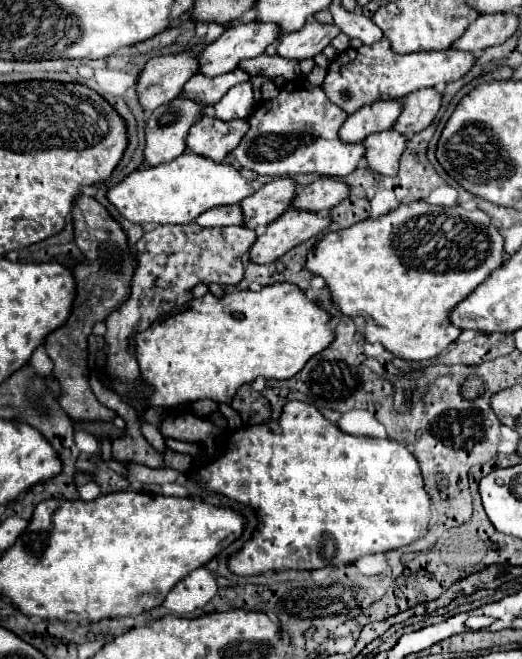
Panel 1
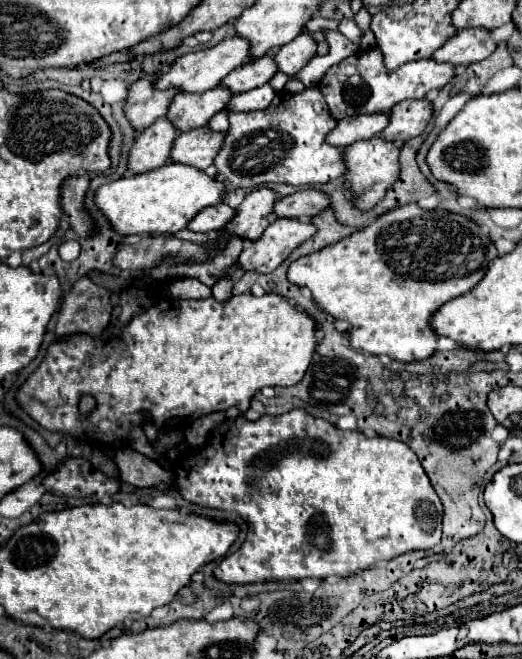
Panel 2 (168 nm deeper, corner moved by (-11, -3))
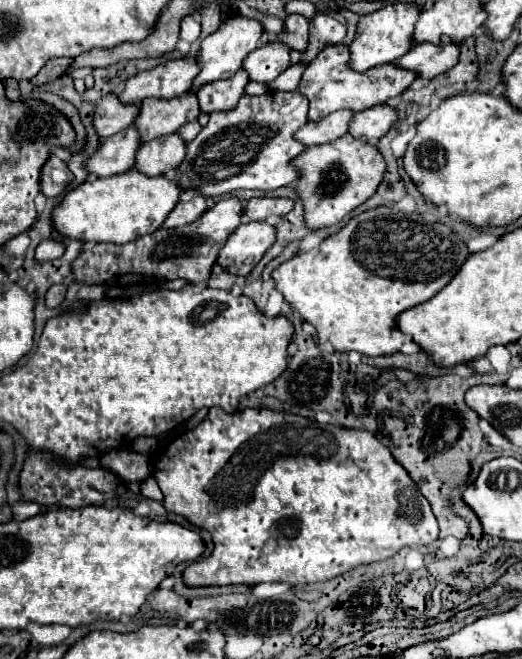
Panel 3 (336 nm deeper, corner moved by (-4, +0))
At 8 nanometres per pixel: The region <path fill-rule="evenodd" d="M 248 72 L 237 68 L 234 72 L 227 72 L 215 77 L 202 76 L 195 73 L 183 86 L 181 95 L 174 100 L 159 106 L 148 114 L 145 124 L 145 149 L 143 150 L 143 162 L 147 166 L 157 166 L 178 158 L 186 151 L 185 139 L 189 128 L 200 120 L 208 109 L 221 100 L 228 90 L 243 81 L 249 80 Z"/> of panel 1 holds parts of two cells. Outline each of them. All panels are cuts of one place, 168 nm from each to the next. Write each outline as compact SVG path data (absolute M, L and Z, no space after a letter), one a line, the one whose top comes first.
M237 68L234 72L227 72L215 77L202 76L195 73L183 86L181 95L184 98L196 101L210 109L221 100L228 90L243 81L249 80L248 72Z
M182 95L174 98L159 106L153 112L148 114L145 124L145 149L143 150L143 162L147 166L157 166L178 158L186 151L185 139L188 135L189 128L200 120L202 115L207 112L205 105L196 103L191 99L182 97Z

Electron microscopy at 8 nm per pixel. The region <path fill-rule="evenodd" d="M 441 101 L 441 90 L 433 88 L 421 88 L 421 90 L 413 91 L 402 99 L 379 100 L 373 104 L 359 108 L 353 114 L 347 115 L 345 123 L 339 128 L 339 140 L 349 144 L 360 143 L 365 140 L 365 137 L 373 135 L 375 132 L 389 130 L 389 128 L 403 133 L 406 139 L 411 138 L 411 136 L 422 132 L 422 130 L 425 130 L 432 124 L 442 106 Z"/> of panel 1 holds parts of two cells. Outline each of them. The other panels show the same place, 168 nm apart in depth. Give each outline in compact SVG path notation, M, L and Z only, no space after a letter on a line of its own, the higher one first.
M421 88L402 98L401 115L392 128L403 133L406 139L422 132L432 124L442 106L441 90Z
M402 99L379 100L347 115L338 137L345 143L360 143L365 137L389 130L401 115Z

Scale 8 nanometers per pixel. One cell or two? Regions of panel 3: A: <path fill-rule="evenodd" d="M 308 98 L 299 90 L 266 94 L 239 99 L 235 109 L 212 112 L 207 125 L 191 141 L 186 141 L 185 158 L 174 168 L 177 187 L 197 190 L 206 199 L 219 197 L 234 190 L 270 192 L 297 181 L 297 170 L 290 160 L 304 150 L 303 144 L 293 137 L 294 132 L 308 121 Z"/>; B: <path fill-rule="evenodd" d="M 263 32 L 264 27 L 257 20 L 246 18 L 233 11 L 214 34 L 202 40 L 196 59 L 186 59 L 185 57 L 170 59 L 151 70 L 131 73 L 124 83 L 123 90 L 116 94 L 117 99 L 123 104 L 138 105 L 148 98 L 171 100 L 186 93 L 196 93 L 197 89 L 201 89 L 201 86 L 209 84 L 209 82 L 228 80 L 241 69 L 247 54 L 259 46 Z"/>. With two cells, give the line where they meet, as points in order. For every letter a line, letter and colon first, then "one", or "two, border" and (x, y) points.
A: one
B: two, border (196, 59), (197, 72), (192, 78), (190, 87), (187, 90), (188, 92)

